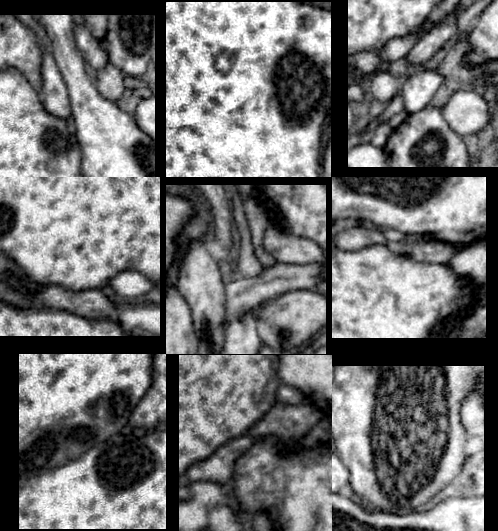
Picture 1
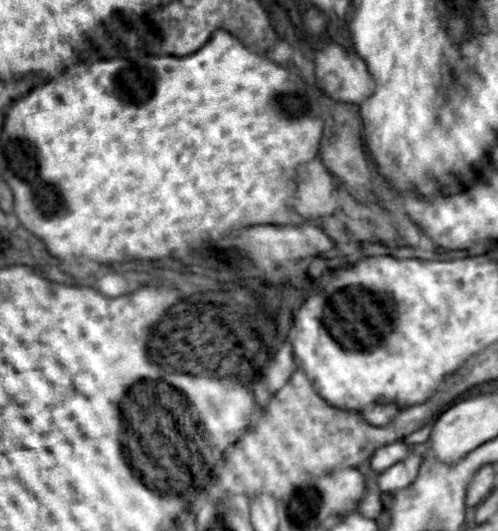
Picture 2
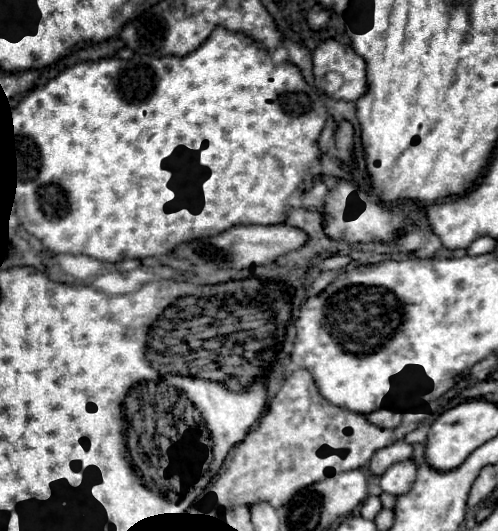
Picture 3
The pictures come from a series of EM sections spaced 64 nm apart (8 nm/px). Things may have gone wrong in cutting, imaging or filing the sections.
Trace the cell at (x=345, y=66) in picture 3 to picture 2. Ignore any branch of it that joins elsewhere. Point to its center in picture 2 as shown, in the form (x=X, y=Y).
(x=345, y=77)

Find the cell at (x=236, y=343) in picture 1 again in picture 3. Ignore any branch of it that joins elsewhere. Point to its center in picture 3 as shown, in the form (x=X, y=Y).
(x=265, y=519)

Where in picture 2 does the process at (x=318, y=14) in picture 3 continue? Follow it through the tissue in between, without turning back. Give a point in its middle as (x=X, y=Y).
(x=314, y=21)

